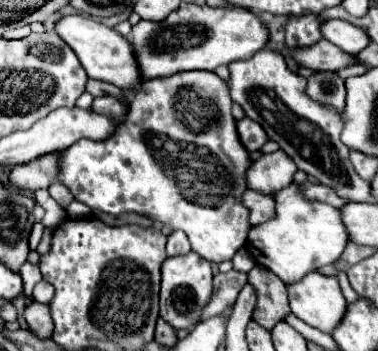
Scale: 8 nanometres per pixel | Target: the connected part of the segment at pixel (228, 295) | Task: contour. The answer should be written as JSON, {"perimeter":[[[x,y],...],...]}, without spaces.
{"perimeter":[[[235,269],[229,273],[217,273],[213,277],[213,295],[201,313],[201,321],[217,317],[227,307],[231,307],[245,283],[247,283],[247,275]]]}

